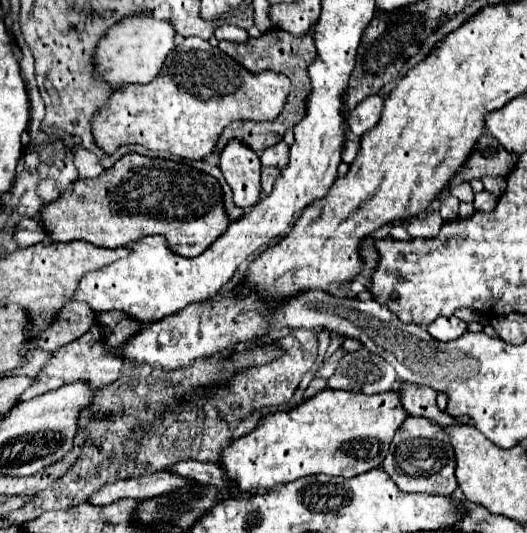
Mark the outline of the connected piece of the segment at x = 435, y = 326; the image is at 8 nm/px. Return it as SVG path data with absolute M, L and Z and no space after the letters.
M439 317L427 327L427 333L431 333L431 337L437 341L453 341L461 337L465 331L467 323L459 321L457 317Z

